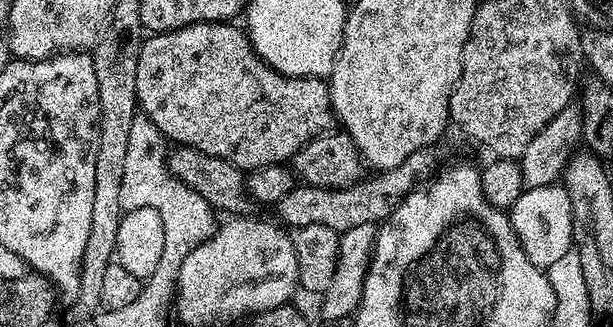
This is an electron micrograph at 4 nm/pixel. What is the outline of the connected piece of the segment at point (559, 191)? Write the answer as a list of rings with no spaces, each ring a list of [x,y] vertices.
[[[564,186],[526,187],[507,214],[531,265],[548,269],[574,250],[571,197],[567,197]]]

